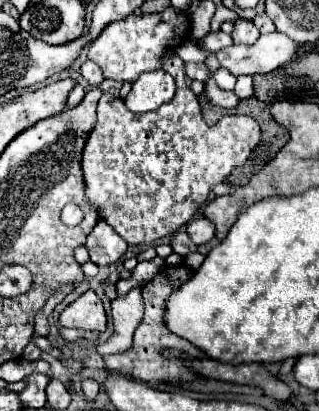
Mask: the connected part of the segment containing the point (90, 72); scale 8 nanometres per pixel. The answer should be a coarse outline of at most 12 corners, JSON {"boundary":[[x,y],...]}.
{"boundary":[[86,60],[80,74],[90,86],[98,86],[104,80],[100,66]]}

